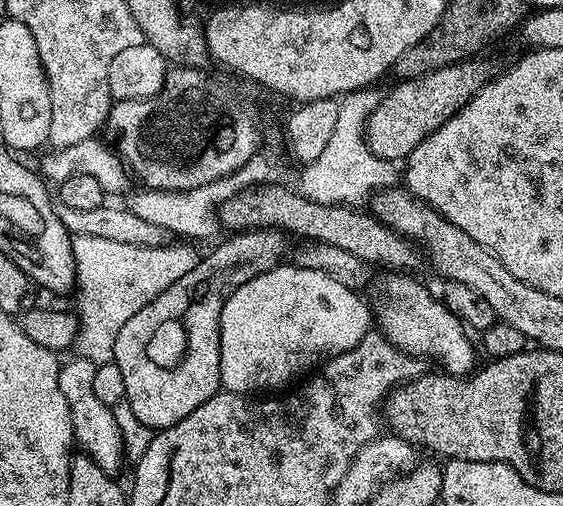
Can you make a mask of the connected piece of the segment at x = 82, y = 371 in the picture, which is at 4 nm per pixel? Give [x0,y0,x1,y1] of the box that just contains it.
[58,357,127,475]

